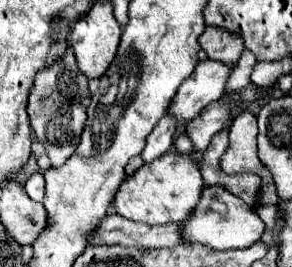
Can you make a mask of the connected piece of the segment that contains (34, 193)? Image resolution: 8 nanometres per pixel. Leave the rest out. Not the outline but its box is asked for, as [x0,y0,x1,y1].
[26,173,44,203]

